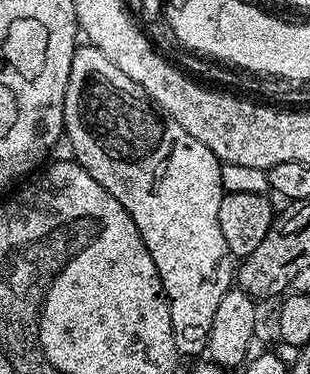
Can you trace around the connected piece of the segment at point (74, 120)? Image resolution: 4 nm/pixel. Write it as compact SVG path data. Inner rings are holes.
M88 44L78 45L71 60L71 76L65 93L65 132L75 148L75 160L86 170L135 220L151 260L155 260L155 272L159 272L161 289L169 302L171 324L178 355L204 355L209 348L211 320L223 296L235 282L235 259L227 240L219 229L219 204L226 194L221 183L221 159L203 144L195 140L187 128L158 108L153 99L131 80L131 76L119 72L99 48Z

